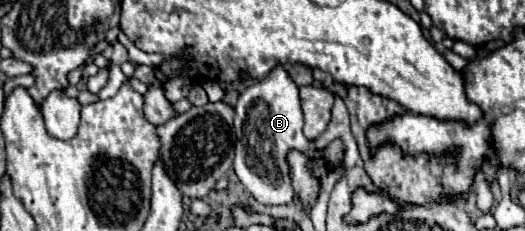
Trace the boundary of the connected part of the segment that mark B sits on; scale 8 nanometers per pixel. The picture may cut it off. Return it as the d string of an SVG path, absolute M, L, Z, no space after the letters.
M277 65L265 79L253 83L239 95L235 105L235 173L257 201L265 205L295 203L285 155L291 149L303 153L309 151L309 139L301 129L303 111L299 103L299 89L283 65Z

